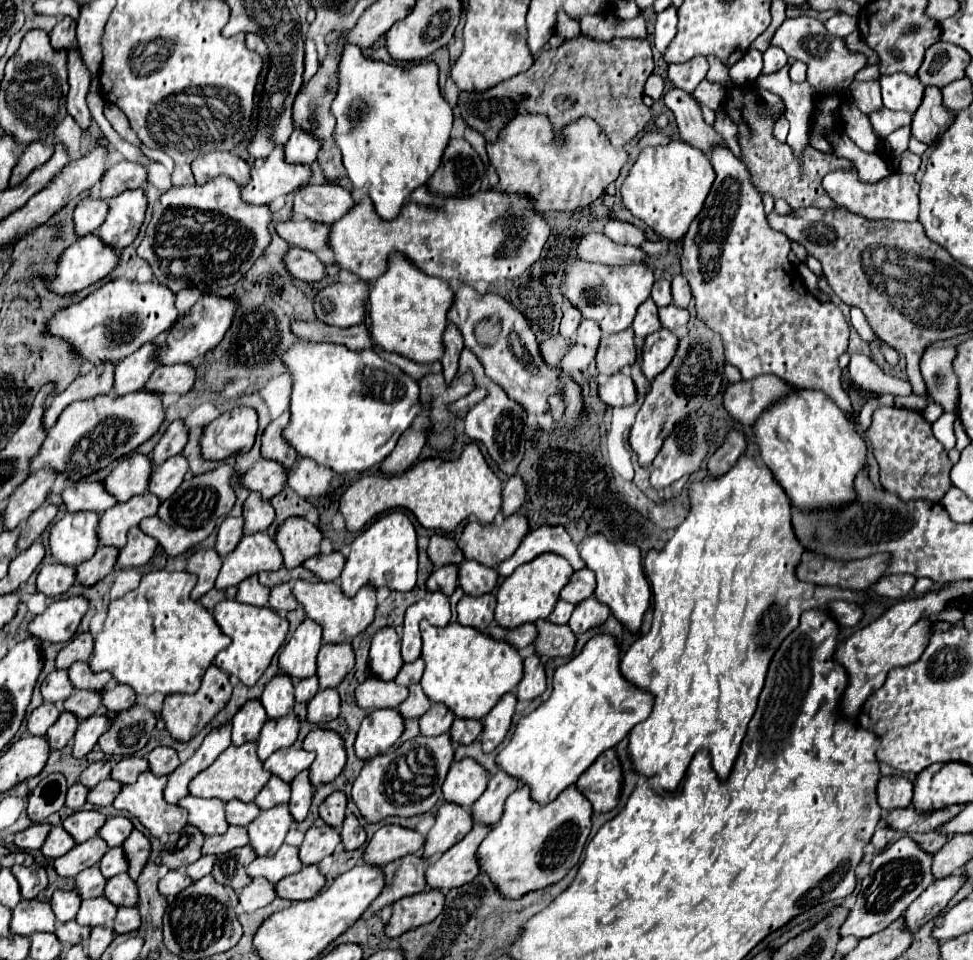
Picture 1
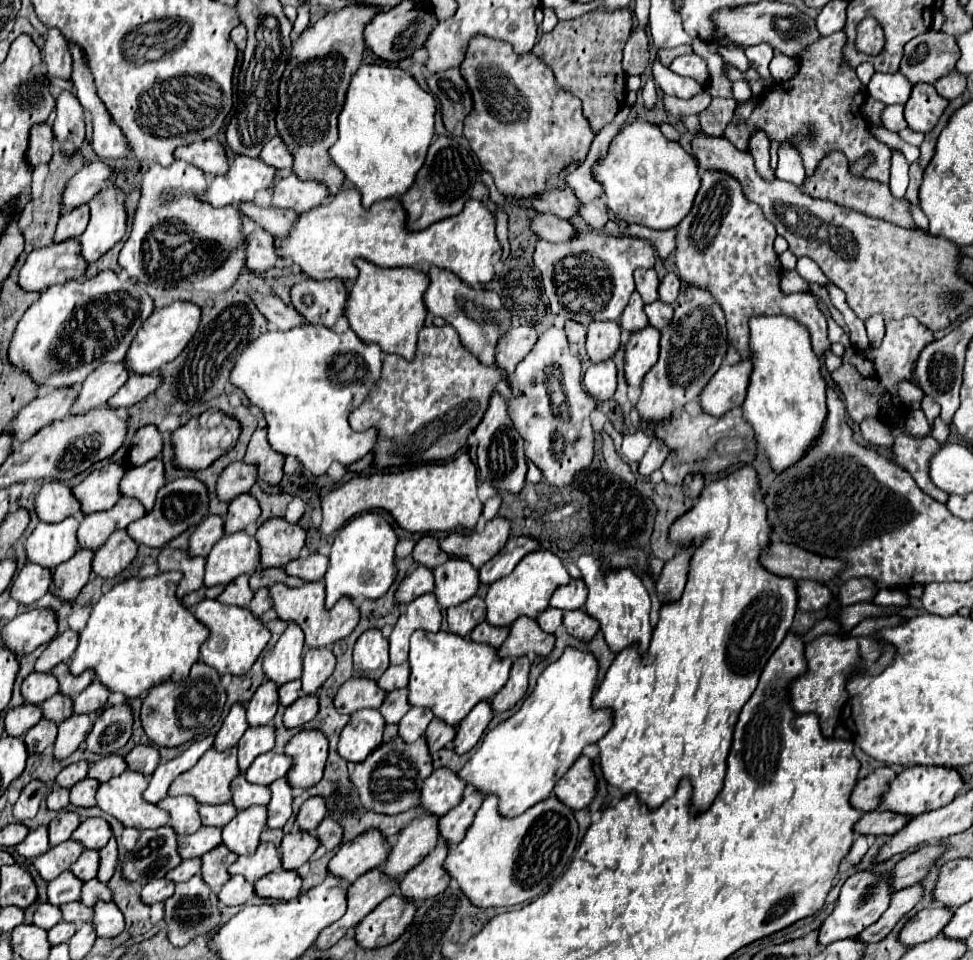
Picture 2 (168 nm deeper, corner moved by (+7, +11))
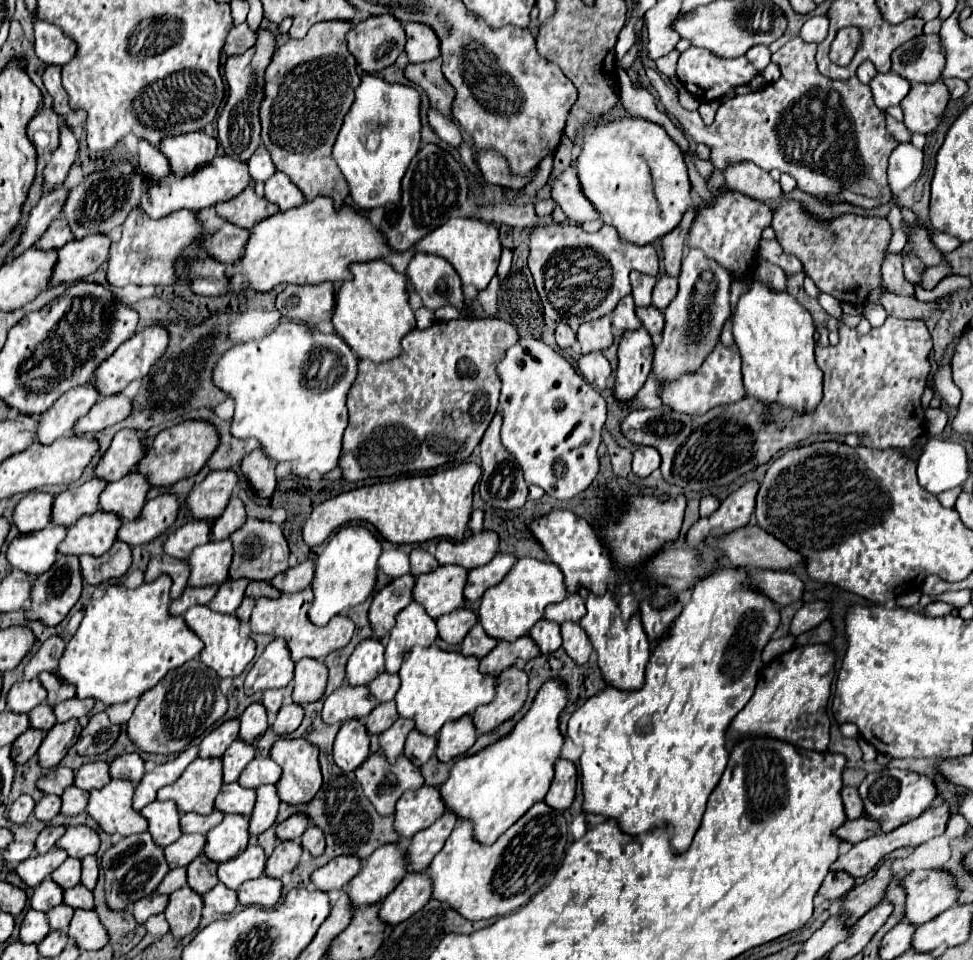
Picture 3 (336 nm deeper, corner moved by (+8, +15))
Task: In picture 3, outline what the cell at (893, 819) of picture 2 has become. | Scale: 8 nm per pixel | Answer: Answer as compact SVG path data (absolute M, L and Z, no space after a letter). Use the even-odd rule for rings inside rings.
M861 816L857 820L849 820L845 822L841 828L835 830L835 834L845 840L845 842L851 842L851 844L857 844L873 834L879 832L879 824L875 820L869 820L867 816Z

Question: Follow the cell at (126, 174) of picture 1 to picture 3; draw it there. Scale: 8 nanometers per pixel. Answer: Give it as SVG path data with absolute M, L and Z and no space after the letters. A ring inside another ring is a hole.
M61 186L61 188L57 188L57 192L49 192L49 196L43 196L39 200L39 204L31 210L27 228L23 232L21 242L13 250L13 256L19 256L21 252L25 252L29 246L33 246L41 238L45 228L49 228L49 224L61 214L61 206L65 206L67 194L69 194L69 188Z

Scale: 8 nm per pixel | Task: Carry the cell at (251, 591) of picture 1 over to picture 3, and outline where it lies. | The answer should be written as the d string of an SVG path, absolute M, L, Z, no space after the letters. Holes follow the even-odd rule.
M225 580L219 586L219 592L215 594L215 598L209 602L209 608L215 612L233 614L245 598L247 584L249 580Z

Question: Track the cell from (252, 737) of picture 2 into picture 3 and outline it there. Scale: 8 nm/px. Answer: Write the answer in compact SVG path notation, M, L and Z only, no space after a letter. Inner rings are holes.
M235 740L223 756L223 782L235 782L239 774L245 770L245 766L255 758L255 752L257 752L255 744Z

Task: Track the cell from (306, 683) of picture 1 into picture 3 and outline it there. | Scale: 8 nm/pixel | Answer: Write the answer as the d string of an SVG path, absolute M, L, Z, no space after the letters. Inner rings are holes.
M285 686L285 688L279 688L279 690L269 690L269 692L265 692L265 696L263 696L263 704L265 704L267 712L275 714L275 712L283 706L283 702L291 698L291 694L293 694L291 686Z

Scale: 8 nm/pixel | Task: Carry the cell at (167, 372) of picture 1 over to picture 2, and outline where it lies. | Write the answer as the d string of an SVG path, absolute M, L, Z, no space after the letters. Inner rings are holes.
M158 374L156 376L130 376L126 384L108 400L108 408L126 410L142 402L148 394L152 394L154 388L158 388L158 384L162 384L162 380L158 380Z

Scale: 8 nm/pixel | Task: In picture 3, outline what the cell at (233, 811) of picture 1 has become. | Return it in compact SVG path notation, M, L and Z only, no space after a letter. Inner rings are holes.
M213 810L209 816L201 816L197 812L187 812L181 816L181 830L187 834L207 834L211 828L215 828L223 820L223 812Z

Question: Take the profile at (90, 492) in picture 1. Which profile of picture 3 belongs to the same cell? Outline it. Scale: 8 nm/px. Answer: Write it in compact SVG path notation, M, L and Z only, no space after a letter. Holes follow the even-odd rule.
M29 492L17 506L13 514L13 524L19 532L35 532L51 524L51 508L53 508L53 494L47 492Z

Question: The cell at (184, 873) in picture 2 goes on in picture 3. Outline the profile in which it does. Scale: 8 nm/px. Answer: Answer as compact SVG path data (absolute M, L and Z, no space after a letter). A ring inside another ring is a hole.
M173 868L173 870L169 870L169 874L163 878L163 882L159 884L157 892L159 892L159 894L171 894L171 892L175 892L175 890L181 888L181 886L187 886L185 868Z

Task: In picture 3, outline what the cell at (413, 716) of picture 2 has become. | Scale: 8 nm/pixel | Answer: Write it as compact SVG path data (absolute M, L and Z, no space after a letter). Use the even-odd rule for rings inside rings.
M397 720L389 730L385 730L381 736L379 736L379 742L381 742L381 750L383 754L387 756L387 760L393 764L393 760L403 752L405 748L405 740L407 740L407 734L413 730L413 720Z

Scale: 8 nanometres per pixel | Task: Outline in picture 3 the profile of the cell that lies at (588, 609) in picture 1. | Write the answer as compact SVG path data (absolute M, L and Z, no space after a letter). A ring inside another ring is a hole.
M561 624L561 636L563 636L563 648L565 652L577 662L585 664L593 652L593 646L589 644L589 636L585 636L583 628L579 624Z

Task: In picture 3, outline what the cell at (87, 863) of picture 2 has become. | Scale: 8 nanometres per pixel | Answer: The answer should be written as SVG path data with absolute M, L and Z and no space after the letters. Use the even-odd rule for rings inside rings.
M67 858L59 868L57 872L51 874L51 878L65 890L77 886L81 882L81 860L73 860L73 858Z

